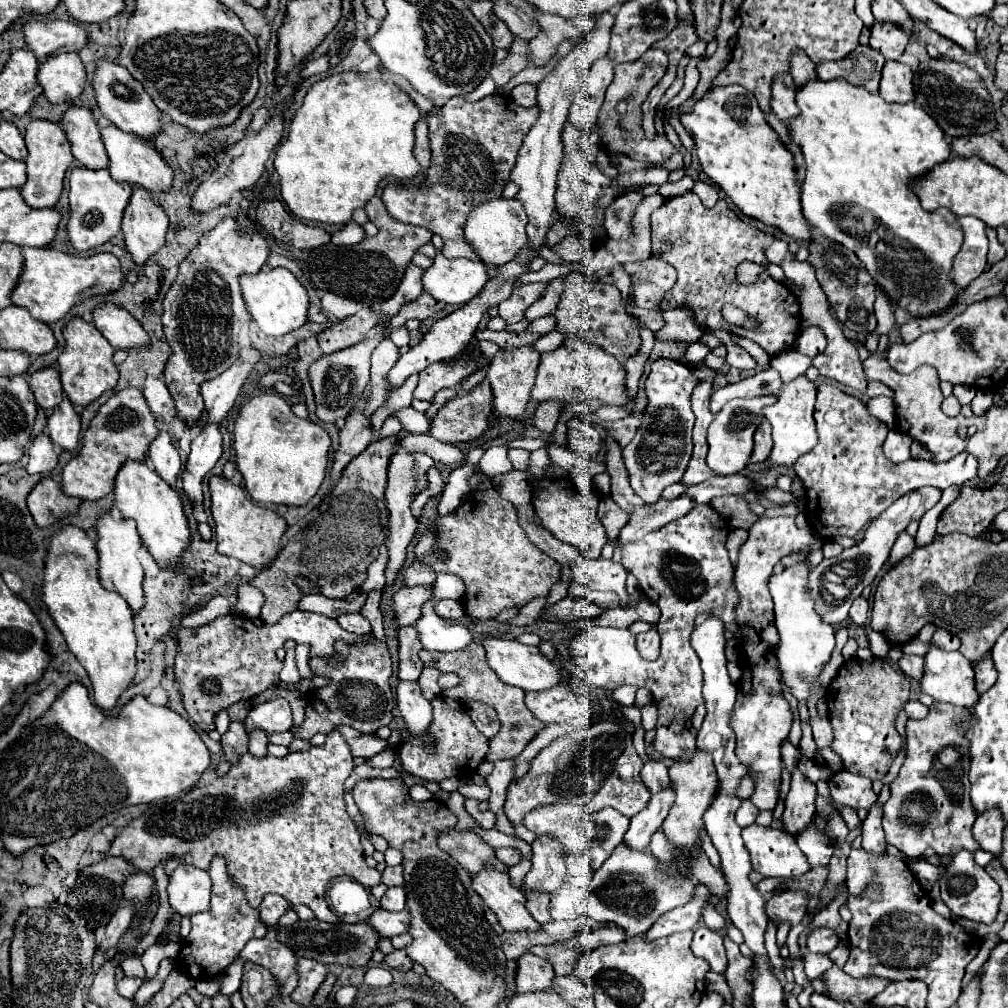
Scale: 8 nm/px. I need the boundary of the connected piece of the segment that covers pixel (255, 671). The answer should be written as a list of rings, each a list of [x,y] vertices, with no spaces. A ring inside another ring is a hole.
[[[291,611],[279,623],[265,627],[255,627],[249,619],[241,619],[237,615],[223,615],[195,629],[181,629],[179,653],[175,657],[175,679],[189,717],[203,731],[211,731],[215,729],[213,717],[217,711],[269,689],[279,679],[281,671],[281,661],[275,651],[289,639],[297,644],[311,645],[311,656],[315,653],[318,657],[331,657],[333,643],[337,639],[359,643],[363,637],[343,631],[335,619],[305,611]]]

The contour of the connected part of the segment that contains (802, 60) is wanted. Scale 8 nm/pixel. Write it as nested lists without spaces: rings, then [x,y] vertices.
[[[795,51],[795,55],[791,55],[789,73],[791,73],[795,85],[803,85],[811,77],[815,77],[815,63],[811,63],[811,59],[807,59],[807,55],[803,55],[803,51]]]

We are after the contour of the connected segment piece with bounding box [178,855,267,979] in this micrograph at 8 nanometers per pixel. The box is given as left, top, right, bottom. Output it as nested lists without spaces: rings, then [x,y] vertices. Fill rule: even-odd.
[[[219,855],[211,861],[209,875],[213,879],[213,891],[211,891],[211,909],[205,913],[195,913],[191,917],[191,933],[180,945],[179,967],[189,973],[195,979],[201,977],[215,977],[225,967],[229,967],[239,951],[247,945],[247,941],[255,937],[265,937],[267,927],[259,923],[259,915],[255,915],[255,909],[249,907],[247,897],[243,895],[243,887],[239,889],[237,883],[231,883],[231,877],[227,875],[227,861]]]

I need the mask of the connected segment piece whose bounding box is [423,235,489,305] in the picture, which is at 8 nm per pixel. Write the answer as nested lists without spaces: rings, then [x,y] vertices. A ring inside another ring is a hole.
[[[434,235],[431,242],[436,249],[435,261],[423,273],[423,287],[433,299],[441,303],[465,305],[485,287],[489,279],[485,263],[469,259],[447,259],[441,252],[441,237]]]

